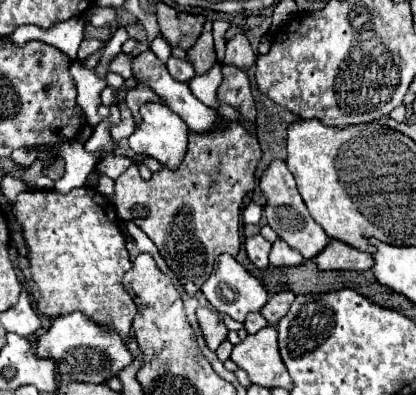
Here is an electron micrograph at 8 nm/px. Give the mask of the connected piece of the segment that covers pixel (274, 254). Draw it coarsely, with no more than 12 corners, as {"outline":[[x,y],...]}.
{"outline":[[276,240],[270,252],[272,266],[298,266],[302,256],[284,240]]}

